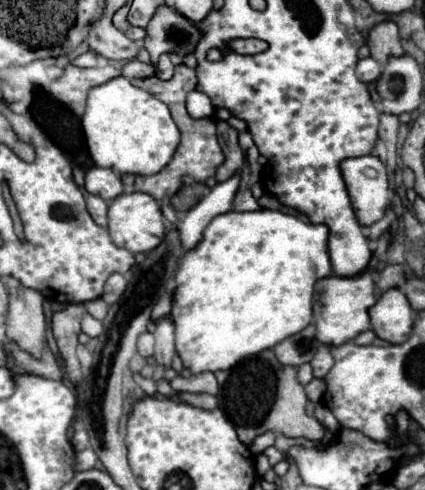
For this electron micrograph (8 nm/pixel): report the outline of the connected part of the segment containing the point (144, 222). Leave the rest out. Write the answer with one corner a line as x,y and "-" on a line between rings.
132,192
132,194
122,194
110,202
108,232
116,246
138,254
138,252
150,252
156,246
160,246
160,240
164,240
166,226
164,226
164,216
160,212
158,202
148,194

